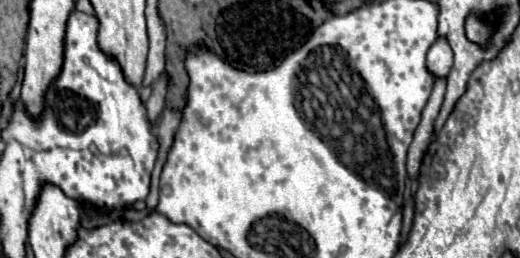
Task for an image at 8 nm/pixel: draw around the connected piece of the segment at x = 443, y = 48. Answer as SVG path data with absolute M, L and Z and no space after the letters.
M446 38L436 40L426 56L426 66L434 78L444 78L452 68L452 50Z

